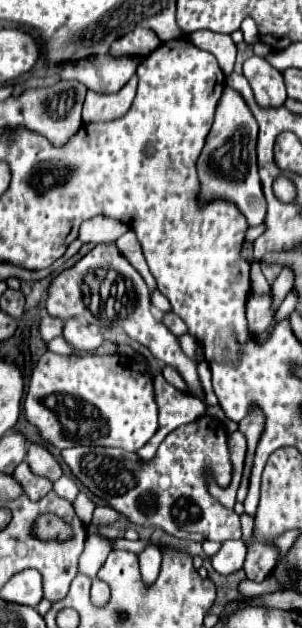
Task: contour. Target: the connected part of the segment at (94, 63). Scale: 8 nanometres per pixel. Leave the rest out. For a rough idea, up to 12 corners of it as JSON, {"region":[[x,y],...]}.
{"region":[[94,55],[66,63],[60,79],[96,93],[118,93],[136,73],[136,57]]}

